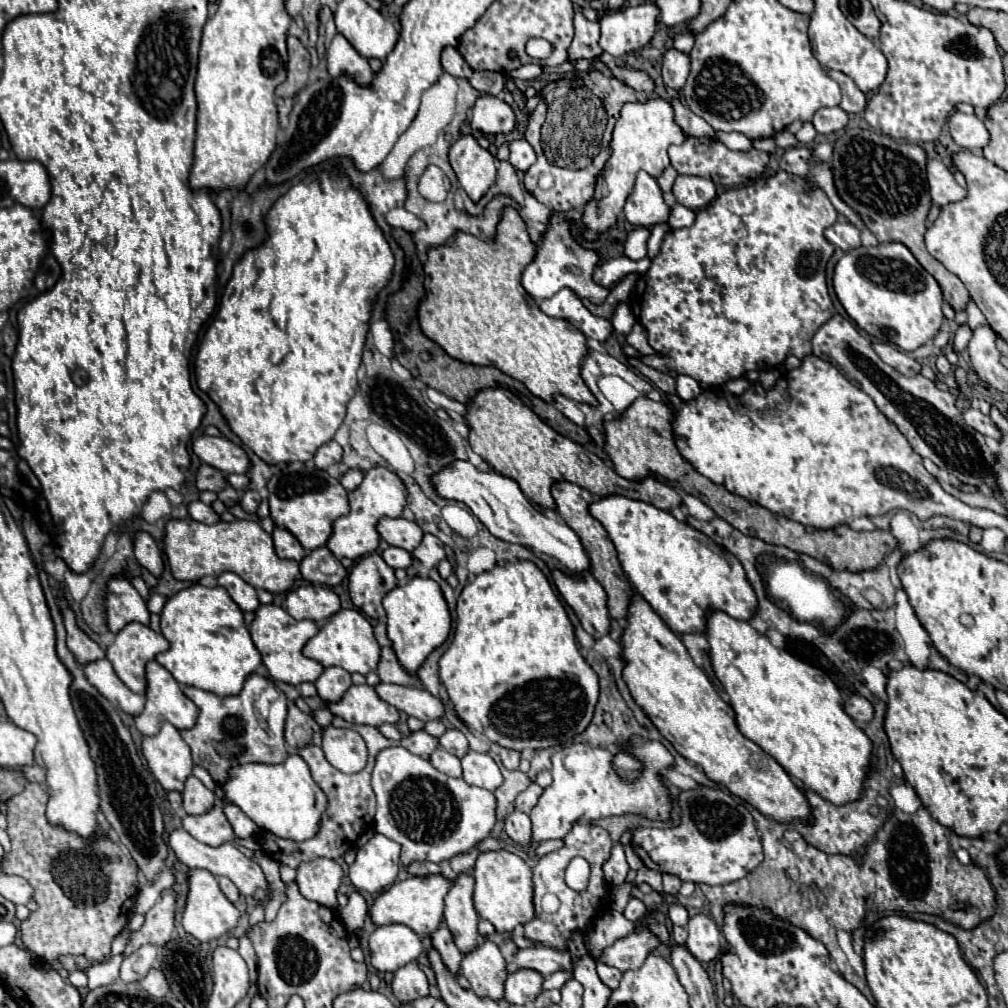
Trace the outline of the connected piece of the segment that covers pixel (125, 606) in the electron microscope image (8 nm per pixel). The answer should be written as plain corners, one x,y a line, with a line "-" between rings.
110,579
104,593
106,603
106,625
112,633
118,633
124,625
138,621
148,625
150,613
146,601
126,579

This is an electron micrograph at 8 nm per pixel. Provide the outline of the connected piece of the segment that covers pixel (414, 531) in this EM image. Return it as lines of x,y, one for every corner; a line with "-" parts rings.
384,517
378,521
376,531
378,531
380,539
384,539
388,545
402,547
406,551
416,549
424,535
424,531
414,521
408,521
404,517
398,517
398,519

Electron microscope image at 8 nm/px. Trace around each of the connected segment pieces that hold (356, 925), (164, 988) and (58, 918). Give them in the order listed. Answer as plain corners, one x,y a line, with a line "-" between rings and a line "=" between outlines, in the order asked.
352,891
348,905
342,909
342,919
346,929
352,933
354,929
362,929
364,927
364,919
366,919
366,911
368,911
368,903
362,897
362,893
=
150,971
140,985
154,997
164,997
170,991
170,985
166,985
166,977
162,977
162,971
=
28,783
26,789
20,795
14,795
8,801
8,837
12,841
12,853
2,859
2,871
8,875
18,875
26,879
34,889
34,901
38,903
38,909
28,915
28,919
20,921
18,935
22,945
34,953
36,957
50,961
54,967
60,967
56,957
58,955
84,955
92,961
106,961
110,955
110,943
112,939
124,929
128,923
128,917
134,911
136,901
136,881
138,881
138,869
128,859
124,847
110,839
98,839
88,841
74,833
64,831
62,827
54,827
46,821
46,803
48,795
42,785

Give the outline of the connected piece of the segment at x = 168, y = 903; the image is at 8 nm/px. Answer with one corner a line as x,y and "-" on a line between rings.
164,891
160,901
146,913
146,921
138,931
132,931
122,957
138,951
142,945
164,947
174,935
174,891

